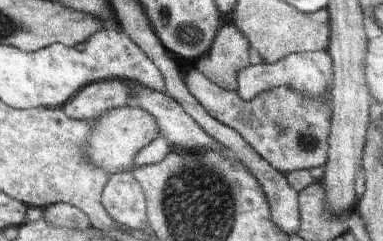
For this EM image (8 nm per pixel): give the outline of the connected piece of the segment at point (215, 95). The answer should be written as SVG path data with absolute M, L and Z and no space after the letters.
M195 67L191 68L185 75L184 81L187 90L194 96L197 102L221 124L231 127L245 142L266 160L275 170L280 173L291 174L298 170L311 170L325 166L327 162L327 151L330 133L330 118L332 98L330 92L323 92L319 96L313 96L309 100L305 95L287 87L275 87L267 93L257 94L253 100L243 100L237 91L228 91L213 84L207 76L203 76Z

